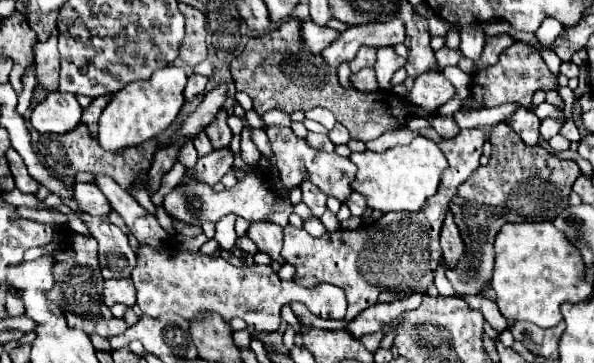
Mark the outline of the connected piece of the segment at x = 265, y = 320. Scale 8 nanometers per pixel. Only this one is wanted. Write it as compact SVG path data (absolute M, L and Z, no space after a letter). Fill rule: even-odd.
M145 244L139 246L137 252L137 270L133 270L133 284L137 288L137 302L141 310L147 316L163 316L165 312L177 312L181 314L187 322L193 322L199 312L215 312L227 322L237 316L247 322L247 326L255 332L275 332L279 330L281 324L281 308L291 302L303 302L315 316L319 318L333 318L333 320L343 320L345 310L347 310L347 300L345 292L337 286L315 286L315 288L301 288L293 280L285 282L277 276L277 272L271 266L233 266L231 262L223 260L221 256L211 258L201 252L181 252L181 250L153 250Z

